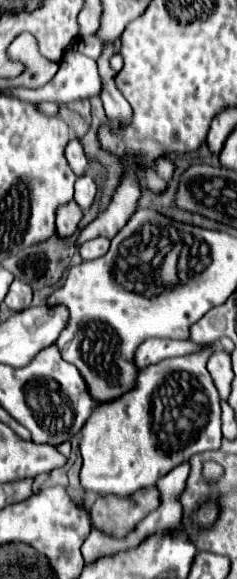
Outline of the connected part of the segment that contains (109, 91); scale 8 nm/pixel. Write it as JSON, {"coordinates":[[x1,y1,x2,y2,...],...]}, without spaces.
{"coordinates":[[106,48,106,52,100,56,98,60,98,70,100,70,100,76,104,80,104,88,102,88,102,102,104,102,104,110,106,110,106,116,108,120,112,120,114,124,120,124,120,126,128,126,128,122,132,120,132,108,130,104,124,100,124,96,120,96,118,88,114,86,114,76,116,72,110,68,108,60,112,56,114,48]]}

